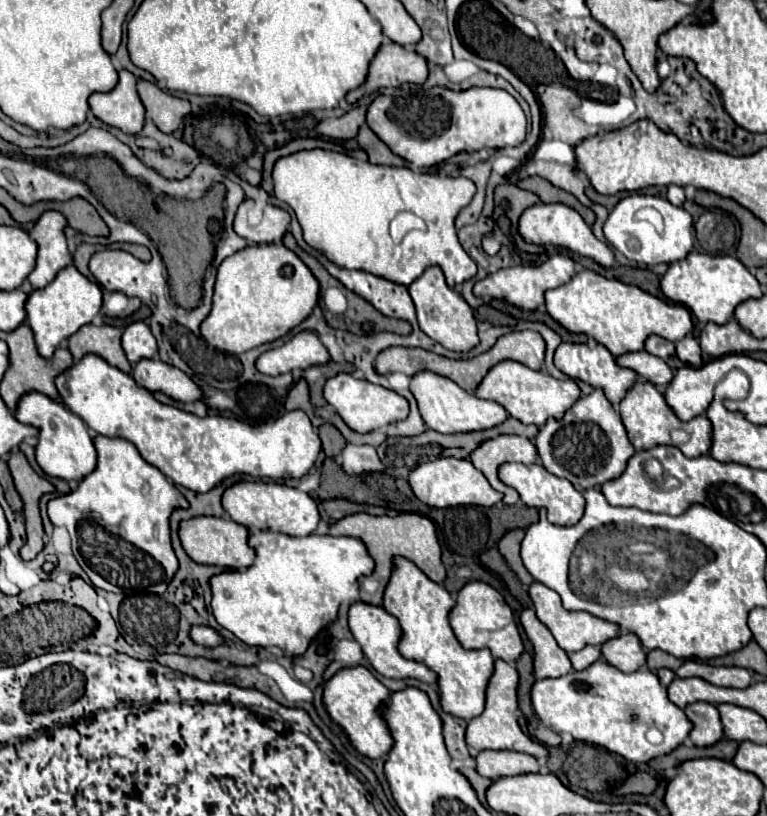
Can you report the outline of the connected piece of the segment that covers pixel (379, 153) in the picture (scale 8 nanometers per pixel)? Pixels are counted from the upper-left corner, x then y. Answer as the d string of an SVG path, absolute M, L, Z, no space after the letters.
M363 125L363 129L359 129L357 141L365 149L365 153L367 153L371 163L377 163L377 165L397 165L397 167L409 165L405 159L397 157L367 125Z

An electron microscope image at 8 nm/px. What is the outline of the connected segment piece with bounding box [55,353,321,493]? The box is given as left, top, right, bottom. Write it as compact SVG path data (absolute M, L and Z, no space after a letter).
M91 353L83 359L79 359L77 363L73 363L67 371L59 373L55 377L55 387L59 391L63 405L71 413L79 415L87 423L89 429L93 429L95 433L105 435L105 437L123 437L123 439L131 441L139 449L141 457L147 463L161 469L161 473L167 475L169 479L173 479L175 483L183 485L191 491L197 491L197 493L209 491L211 487L219 485L225 477L231 477L235 473L245 473L255 479L303 477L311 469L311 465L315 463L315 459L321 451L321 441L319 441L317 429L311 425L309 417L299 409L287 411L277 421L261 423L261 425L247 425L243 421L221 417L221 415L201 419L197 415L185 413L171 405L159 403L147 389L139 387L131 375L119 371L117 367L103 361L99 355L91 355Z

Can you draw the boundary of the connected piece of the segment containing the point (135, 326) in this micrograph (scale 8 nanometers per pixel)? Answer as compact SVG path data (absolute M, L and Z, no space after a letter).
M135 321L135 323L127 325L127 329L123 331L123 337L121 337L121 345L123 345L123 351L131 365L135 365L141 359L153 359L157 355L155 337L151 335L147 323L143 323L143 321Z

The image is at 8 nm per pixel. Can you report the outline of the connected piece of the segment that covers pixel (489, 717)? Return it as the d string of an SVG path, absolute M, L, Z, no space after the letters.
M495 659L495 669L493 669L493 675L487 683L487 699L485 699L485 711L471 719L469 725L467 725L467 733L465 733L465 741L471 749L475 749L473 753L477 751L483 751L483 749L493 749L493 751L521 751L521 753L527 753L527 755L533 755L537 757L539 761L547 759L547 747L543 743L537 743L533 741L531 737L527 737L519 723L517 723L517 717L515 717L515 711L517 711L517 671L513 665L501 661L501 659Z

